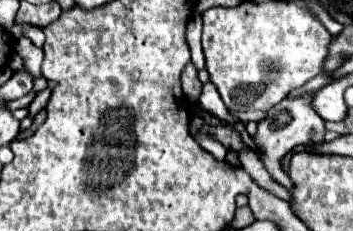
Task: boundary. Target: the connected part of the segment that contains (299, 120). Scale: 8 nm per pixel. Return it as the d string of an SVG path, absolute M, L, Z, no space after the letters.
M305 93L303 97L297 97L297 99L283 99L277 107L273 107L273 111L267 113L263 121L257 123L257 133L253 135L253 145L261 153L261 163L265 165L269 175L288 190L293 189L293 183L283 171L283 165L281 165L283 157L299 145L305 145L309 141L317 141L317 143L323 141L323 133L325 133L323 119L311 107L311 95L313 93Z

